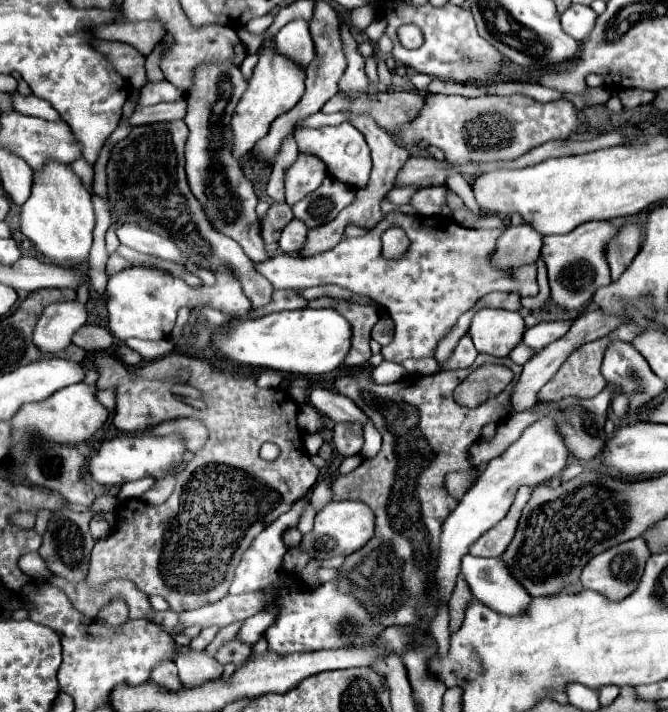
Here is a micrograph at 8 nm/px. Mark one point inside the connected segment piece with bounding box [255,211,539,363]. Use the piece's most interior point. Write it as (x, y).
(447, 269)

